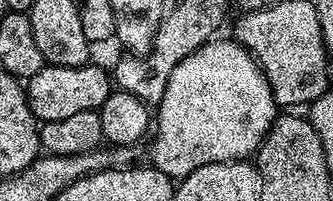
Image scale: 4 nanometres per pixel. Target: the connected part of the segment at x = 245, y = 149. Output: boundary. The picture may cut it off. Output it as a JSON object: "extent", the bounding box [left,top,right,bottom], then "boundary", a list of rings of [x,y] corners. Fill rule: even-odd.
{"extent":[150,38,277,178],"boundary":[[[212,38],[202,44],[193,54],[177,62],[173,74],[169,74],[165,94],[153,116],[153,135],[150,137],[150,163],[161,174],[182,178],[193,174],[193,170],[201,166],[246,161],[258,153],[268,130],[276,122],[277,105],[273,98],[273,90],[258,62],[238,40],[219,39]]]}

